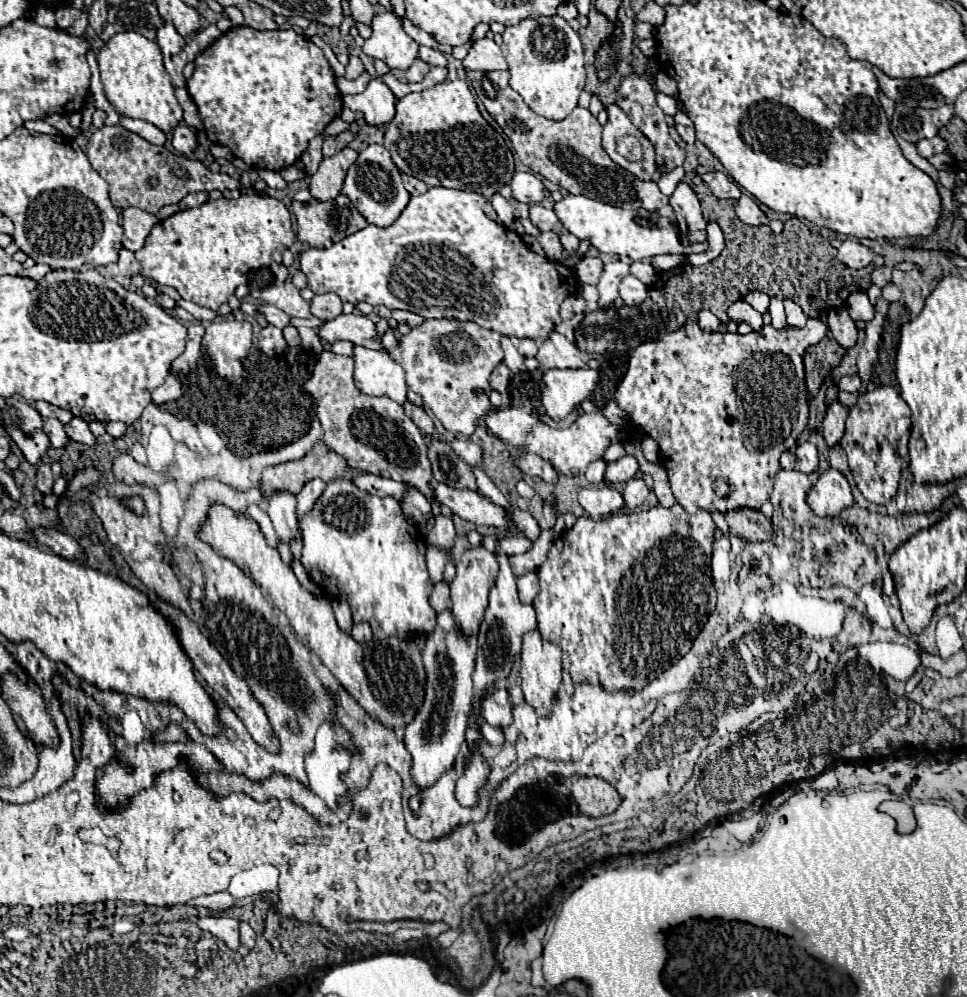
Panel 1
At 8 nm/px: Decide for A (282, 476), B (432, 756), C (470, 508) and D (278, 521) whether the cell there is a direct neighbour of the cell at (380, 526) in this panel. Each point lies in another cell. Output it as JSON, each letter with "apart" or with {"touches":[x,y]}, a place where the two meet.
{"A":{"touches":[334,479]},"B":{"touches":[434,625]},"C":"apart","D":{"touches":[299,528]}}

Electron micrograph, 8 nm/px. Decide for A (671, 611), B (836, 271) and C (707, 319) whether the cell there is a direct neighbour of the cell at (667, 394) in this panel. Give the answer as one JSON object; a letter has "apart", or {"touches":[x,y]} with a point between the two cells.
{"A":{"touches":[692,513]},"B":{"touches":[655,339]},"C":{"touches":[704,329]}}

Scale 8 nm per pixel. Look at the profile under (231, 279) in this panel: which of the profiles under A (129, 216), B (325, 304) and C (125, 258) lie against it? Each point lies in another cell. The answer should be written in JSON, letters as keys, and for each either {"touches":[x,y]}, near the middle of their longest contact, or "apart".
{"A":{"touches":[147,236]},"B":"apart","C":{"touches":[138,261]}}

